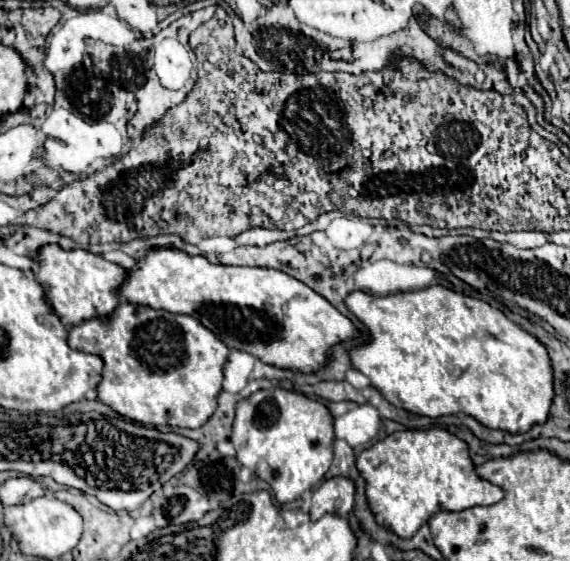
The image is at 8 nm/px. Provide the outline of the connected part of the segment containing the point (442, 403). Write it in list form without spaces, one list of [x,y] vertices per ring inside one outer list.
[[[433,285],[387,297],[353,291],[347,295],[345,305],[369,331],[369,343],[349,351],[351,365],[367,375],[371,385],[391,405],[425,417],[455,415],[463,411],[489,429],[505,429],[509,433],[523,433],[531,425],[547,419],[553,401],[553,371],[547,349],[489,303],[443,285]]]

